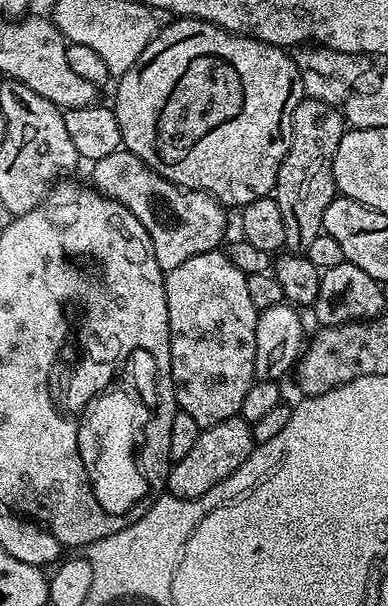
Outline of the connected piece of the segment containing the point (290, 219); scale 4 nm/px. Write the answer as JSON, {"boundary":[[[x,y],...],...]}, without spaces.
{"boundary":[[[304,96],[295,106],[291,120],[291,146],[277,171],[273,190],[277,207],[281,207],[281,220],[285,222],[286,252],[306,254],[313,239],[317,239],[317,235],[323,232],[325,207],[329,207],[329,203],[337,196],[333,159],[337,155],[337,143],[341,143],[344,132],[344,116],[336,106],[327,102],[319,102],[309,96]]]}

